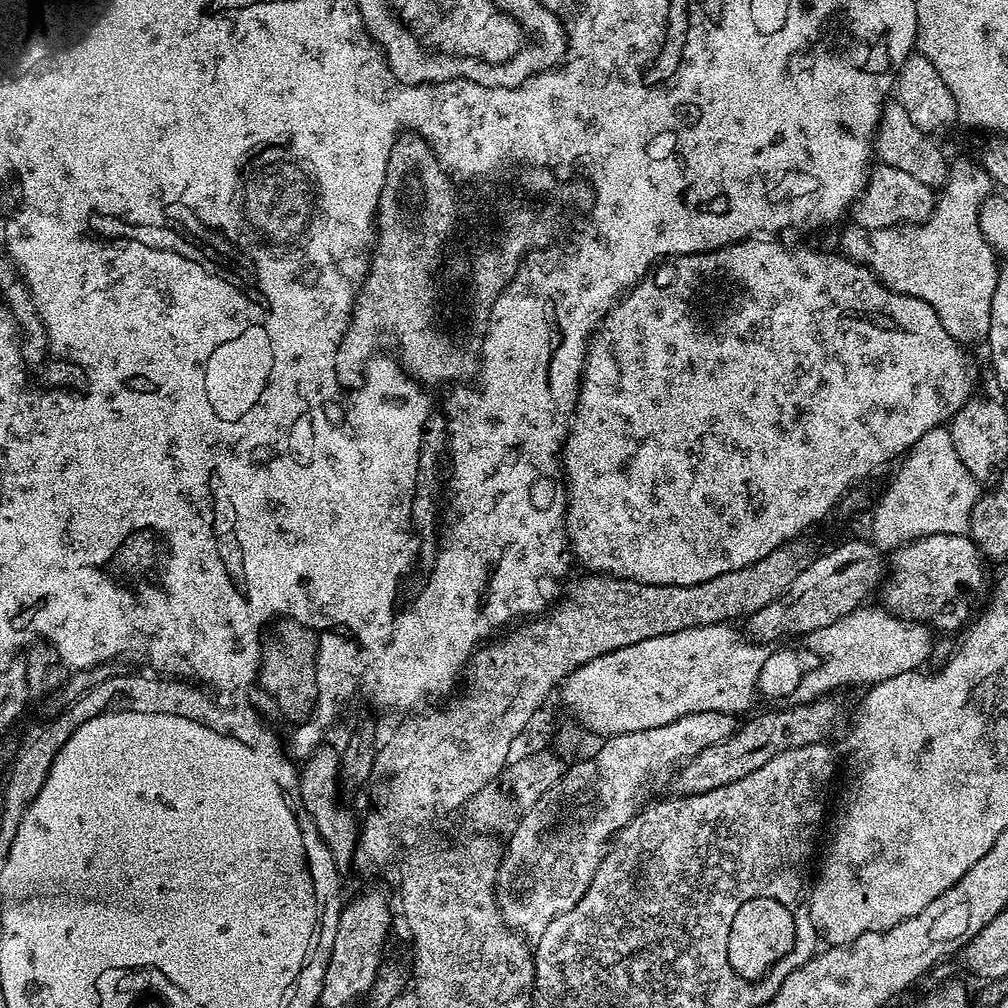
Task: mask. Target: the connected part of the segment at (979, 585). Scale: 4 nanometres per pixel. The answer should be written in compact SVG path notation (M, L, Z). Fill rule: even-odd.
M930 534L901 545L891 556L886 564L886 579L882 584L882 604L889 612L901 616L903 620L927 622L933 629L941 628L944 632L959 633L973 619L977 611L976 603L984 592L984 583L987 582L988 576L984 573L985 557L980 547L972 541L971 535Z

